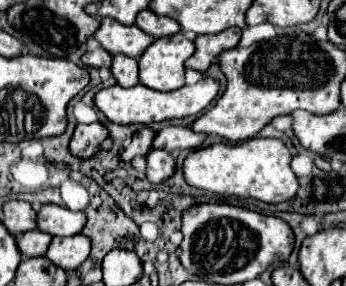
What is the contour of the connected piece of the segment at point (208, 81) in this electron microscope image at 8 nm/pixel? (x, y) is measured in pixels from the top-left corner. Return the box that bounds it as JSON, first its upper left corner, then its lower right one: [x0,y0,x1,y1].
[95,78,219,124]

